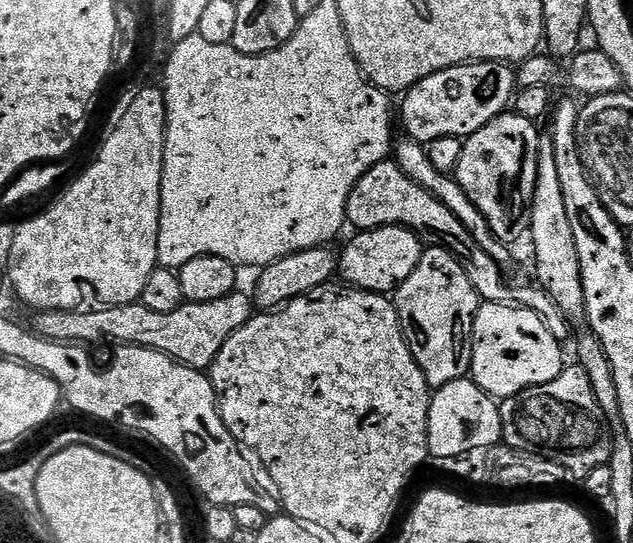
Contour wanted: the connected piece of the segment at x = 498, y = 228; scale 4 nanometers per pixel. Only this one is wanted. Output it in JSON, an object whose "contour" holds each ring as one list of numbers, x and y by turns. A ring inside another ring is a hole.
{"contour":[[510,110,462,141,456,173,458,184,476,210,487,219,492,234,509,246,514,246,528,232,543,142,538,128,535,121,520,118,517,112]]}

